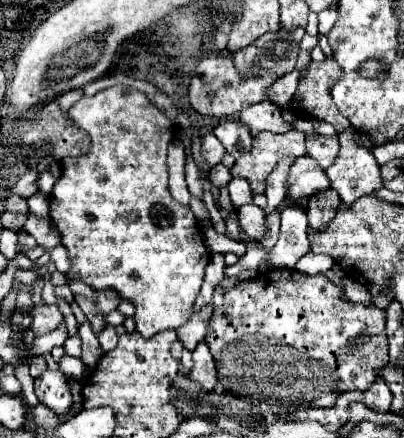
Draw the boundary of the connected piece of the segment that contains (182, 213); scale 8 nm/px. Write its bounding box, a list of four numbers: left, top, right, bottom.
[50,84,210,338]

